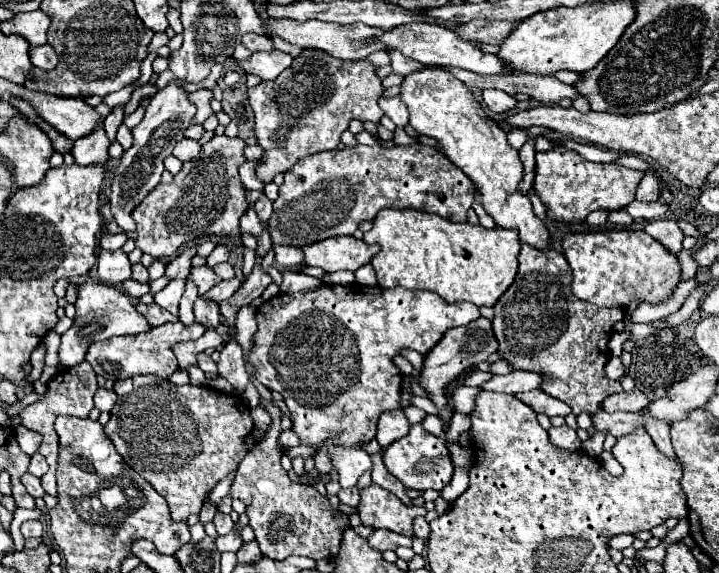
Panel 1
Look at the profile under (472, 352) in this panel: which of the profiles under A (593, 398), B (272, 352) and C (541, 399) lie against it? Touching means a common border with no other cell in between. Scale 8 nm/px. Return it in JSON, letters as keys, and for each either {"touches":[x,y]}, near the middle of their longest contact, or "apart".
{"A":{"touches":[495,336]},"B":{"touches":[451,328]},"C":"apart"}

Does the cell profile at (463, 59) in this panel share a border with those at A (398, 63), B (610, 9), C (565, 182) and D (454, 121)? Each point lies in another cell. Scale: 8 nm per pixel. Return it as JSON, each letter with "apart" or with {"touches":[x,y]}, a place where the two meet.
{"A":{"touches":[407,56]},"B":{"touches":[503,63]},"C":"apart","D":{"touches":[436,66]}}

